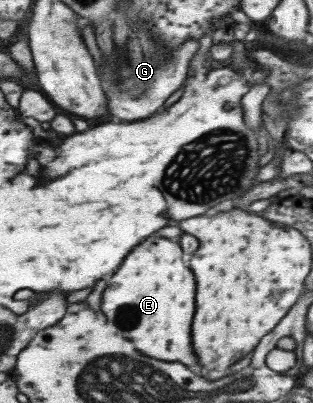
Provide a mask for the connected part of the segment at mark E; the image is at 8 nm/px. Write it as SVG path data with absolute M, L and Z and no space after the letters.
M147 237L143 239L119 265L119 269L107 279L107 287L101 293L100 312L103 314L106 325L111 325L108 329L111 333L119 333L121 337L131 340L131 345L135 351L155 357L161 361L179 361L187 367L197 365L197 357L191 349L191 337L189 337L189 327L191 327L191 317L195 313L193 307L193 291L195 291L195 281L191 271L187 269L183 261L183 253L177 243L161 239L161 237Z

